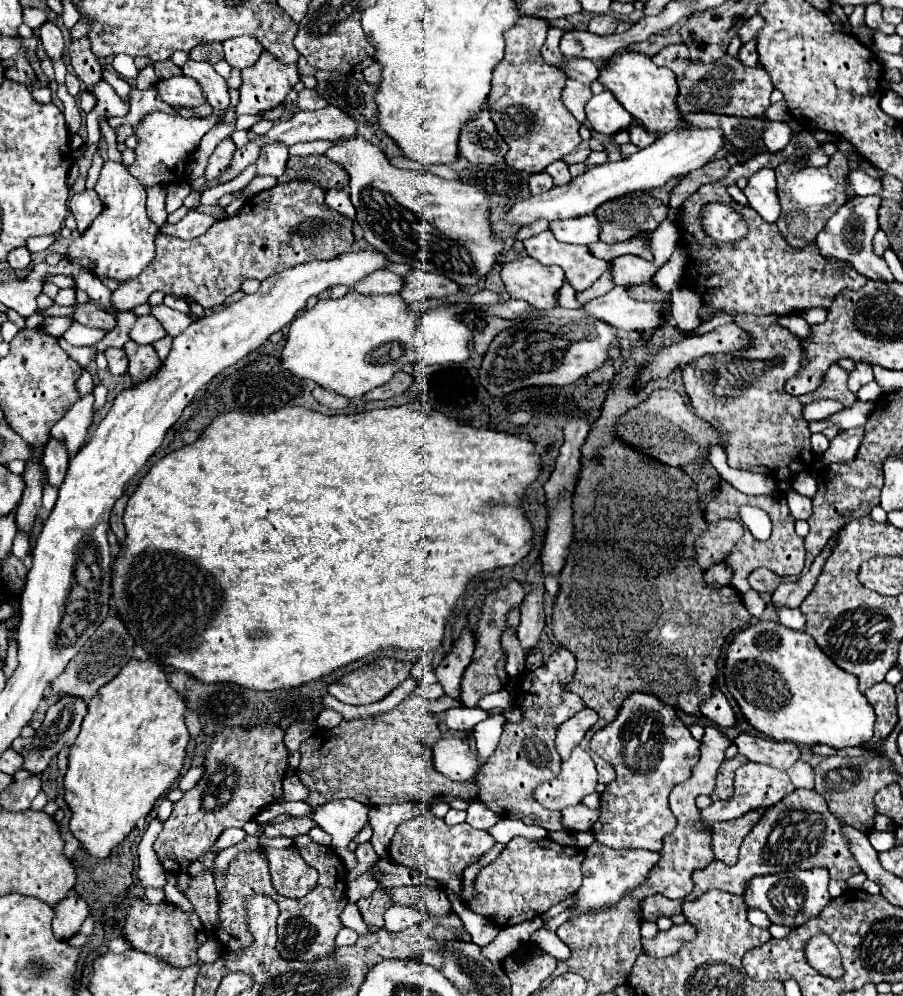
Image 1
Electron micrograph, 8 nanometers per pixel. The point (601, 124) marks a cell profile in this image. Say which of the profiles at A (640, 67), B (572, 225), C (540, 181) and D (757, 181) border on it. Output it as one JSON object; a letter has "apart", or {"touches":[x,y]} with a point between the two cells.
{"A":{"touches":[619,103]},"B":"apart","C":"apart","D":"apart"}

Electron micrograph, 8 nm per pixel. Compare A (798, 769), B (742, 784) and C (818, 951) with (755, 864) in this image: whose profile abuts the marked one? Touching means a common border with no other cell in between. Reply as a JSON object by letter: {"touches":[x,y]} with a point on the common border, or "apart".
{"A":{"touches":[805,788]},"B":{"touches":[779,801]},"C":"apart"}

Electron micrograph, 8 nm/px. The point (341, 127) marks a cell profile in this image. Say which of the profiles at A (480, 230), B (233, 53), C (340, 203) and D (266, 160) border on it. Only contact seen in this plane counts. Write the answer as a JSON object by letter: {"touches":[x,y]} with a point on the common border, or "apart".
{"A":{"touches":[343,139]},"B":"apart","C":"apart","D":{"touches":[277,141]}}

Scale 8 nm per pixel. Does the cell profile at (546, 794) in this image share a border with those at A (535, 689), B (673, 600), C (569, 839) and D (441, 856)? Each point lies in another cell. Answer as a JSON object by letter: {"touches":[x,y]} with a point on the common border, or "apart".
{"A":{"touches":[542,804]},"B":{"touches":[592,760]},"C":"apart","D":"apart"}

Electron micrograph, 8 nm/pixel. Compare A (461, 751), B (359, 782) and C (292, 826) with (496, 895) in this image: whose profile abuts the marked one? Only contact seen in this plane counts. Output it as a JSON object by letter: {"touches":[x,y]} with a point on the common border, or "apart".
{"A":"apart","B":"apart","C":"apart"}

